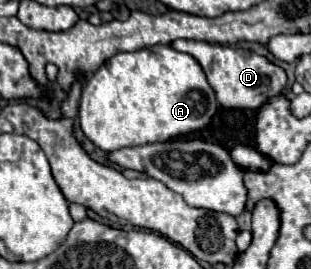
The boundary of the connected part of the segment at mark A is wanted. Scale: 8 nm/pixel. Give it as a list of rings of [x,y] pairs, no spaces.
[[[151,46],[137,52],[115,54],[107,60],[83,88],[79,102],[79,124],[85,136],[103,152],[115,152],[125,146],[141,146],[151,142],[167,142],[171,138],[201,130],[217,112],[215,92],[209,86],[201,66],[189,54],[177,52],[171,46]]]

